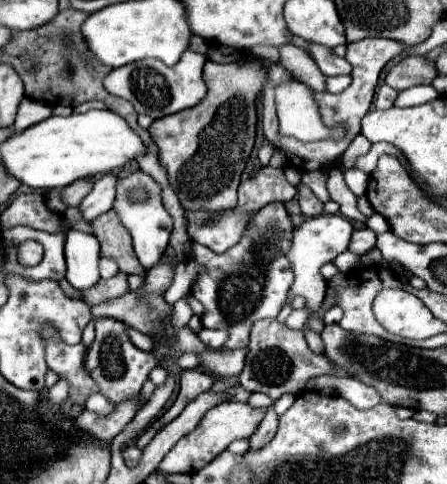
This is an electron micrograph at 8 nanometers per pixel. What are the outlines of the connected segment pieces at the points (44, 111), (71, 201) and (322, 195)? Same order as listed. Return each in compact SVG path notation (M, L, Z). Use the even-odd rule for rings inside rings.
M25 97L19 105L19 111L17 111L17 119L15 119L15 125L13 129L15 131L23 131L43 119L47 119L51 115L51 107L43 101L35 101L35 99L29 99Z
M81 179L81 181L75 181L75 183L67 185L61 191L61 197L67 203L67 207L77 207L83 201L83 197L91 191L91 187L93 187L91 179Z
M305 171L303 173L303 179L301 179L323 203L327 203L331 197L329 197L329 193L327 193L327 185L325 185L325 181L327 181L327 173L325 171Z

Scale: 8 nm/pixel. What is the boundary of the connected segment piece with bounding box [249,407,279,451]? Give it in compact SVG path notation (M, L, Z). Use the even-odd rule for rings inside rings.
M269 407L265 419L261 421L259 429L249 437L249 451L255 451L255 449L261 449L265 447L277 433L277 425L279 425L279 417L275 415L273 407Z

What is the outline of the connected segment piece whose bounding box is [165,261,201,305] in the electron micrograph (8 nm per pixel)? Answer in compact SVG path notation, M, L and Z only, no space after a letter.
M191 261L179 263L177 269L175 269L173 285L171 285L171 287L167 289L167 293L165 293L165 301L167 301L169 305L173 305L175 301L179 301L179 299L191 289L191 285L195 283L195 279L197 279L199 273L201 273L201 271L199 271L199 267L197 267L195 263L191 263Z

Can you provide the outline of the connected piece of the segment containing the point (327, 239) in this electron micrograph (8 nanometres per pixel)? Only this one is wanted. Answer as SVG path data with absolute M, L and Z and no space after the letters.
M327 213L311 217L303 225L299 225L299 229L295 229L293 245L287 253L287 257L293 265L293 273L295 273L295 281L291 285L291 291L293 291L293 295L301 295L307 299L307 307L311 309L311 315L307 319L307 327L311 331L321 333L321 329L323 329L323 321L313 317L313 313L319 309L319 305L325 297L325 291L327 291L327 281L319 273L319 269L321 269L321 265L331 263L339 253L347 251L347 245L351 241L351 233L353 233L353 225L349 219L345 219L343 215L327 215Z

